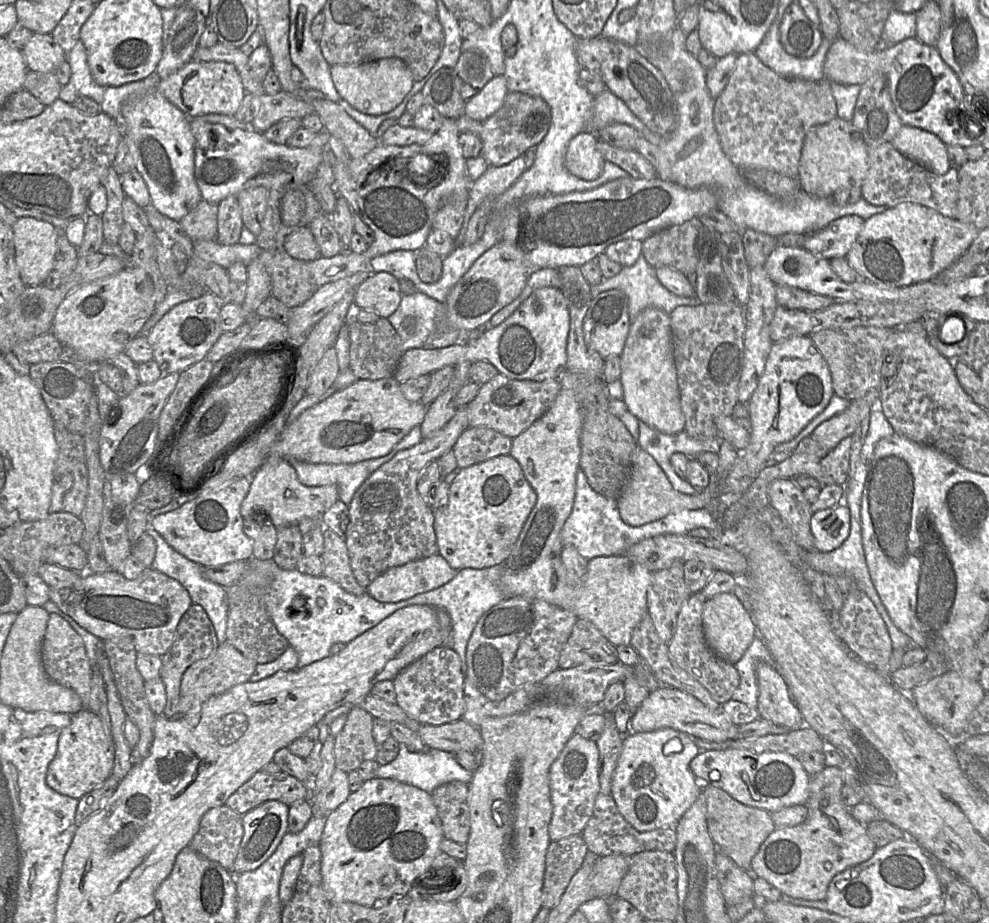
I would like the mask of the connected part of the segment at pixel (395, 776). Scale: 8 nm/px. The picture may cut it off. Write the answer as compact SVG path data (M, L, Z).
M404 744L398 745L397 757L388 764L378 767L377 778L391 778L393 780L410 784L431 794L438 786L451 782L460 781L469 784L473 772L464 769L455 759L451 752L439 749L426 749L423 752L409 752Z

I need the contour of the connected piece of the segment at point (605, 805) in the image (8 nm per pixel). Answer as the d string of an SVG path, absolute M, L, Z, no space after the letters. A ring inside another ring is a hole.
M603 793L597 795L593 813L581 835L588 846L588 850L598 856L633 856L639 852L652 850L674 852L677 842L675 827L658 828L646 832L637 831L619 812L612 795Z

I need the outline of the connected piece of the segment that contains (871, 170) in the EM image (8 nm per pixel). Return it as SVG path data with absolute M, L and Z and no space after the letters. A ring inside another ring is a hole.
M891 142L868 147L868 161L868 171L861 184L861 194L862 198L872 205L891 208L901 203L916 203L929 207L946 217L956 218L959 192L957 167L951 166L945 174L937 175L901 153Z

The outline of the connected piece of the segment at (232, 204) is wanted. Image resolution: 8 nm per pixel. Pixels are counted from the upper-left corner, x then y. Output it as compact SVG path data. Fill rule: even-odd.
M237 195L228 196L217 204L217 220L215 240L222 245L238 243L244 226Z

